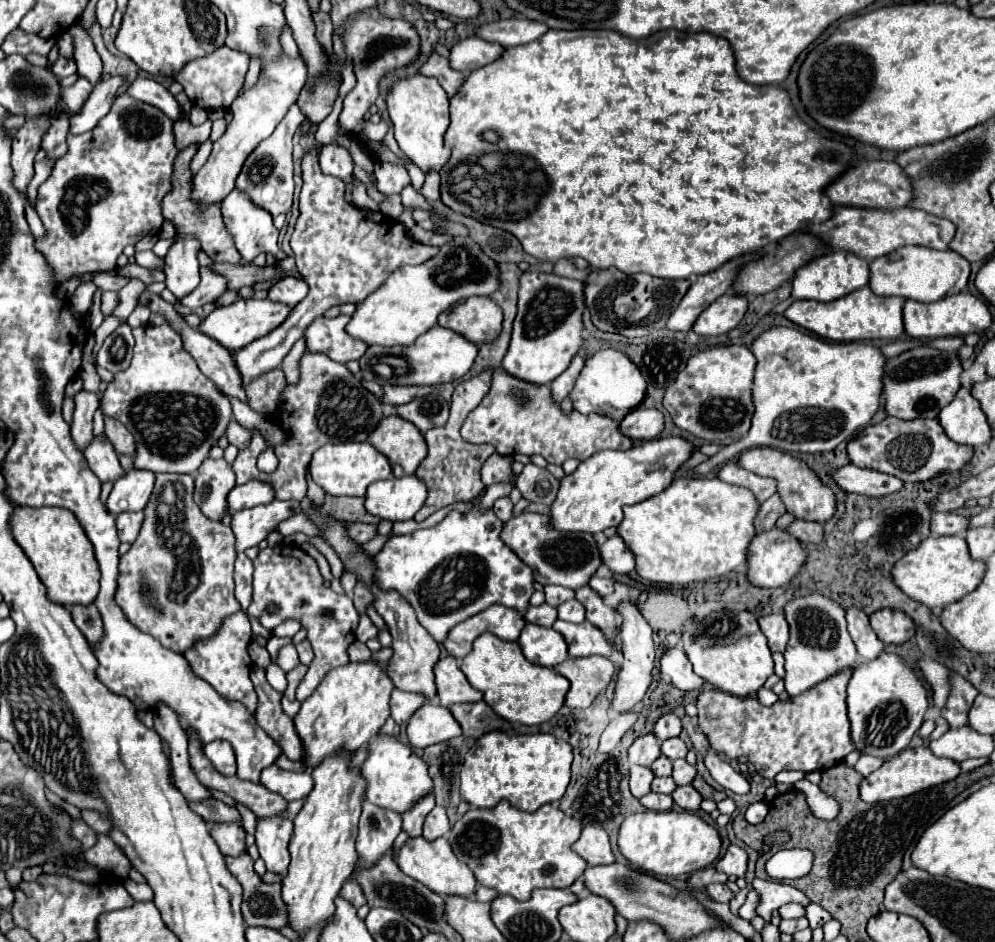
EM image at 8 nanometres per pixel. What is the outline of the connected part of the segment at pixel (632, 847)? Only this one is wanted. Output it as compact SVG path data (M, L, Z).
M644 811L622 821L618 849L634 867L654 877L676 877L712 865L720 855L720 835L714 825L688 811Z

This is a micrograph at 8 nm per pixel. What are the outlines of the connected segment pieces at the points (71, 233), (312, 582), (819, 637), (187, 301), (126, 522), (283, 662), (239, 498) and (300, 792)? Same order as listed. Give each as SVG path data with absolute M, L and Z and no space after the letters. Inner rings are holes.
M120 93L116 99L114 99L114 105L110 107L110 113L106 117L102 117L102 121L90 131L90 133L82 133L82 135L72 135L68 133L68 153L54 165L52 169L52 175L40 185L40 195L38 195L38 203L36 203L36 209L38 209L38 215L48 231L48 235L40 241L36 241L36 247L38 251L42 251L50 263L50 267L54 269L54 277L58 283L64 283L68 281L70 277L74 275L84 275L84 273L94 273L94 271L114 271L116 269L116 259L118 255L122 253L122 249L126 245L134 245L138 243L142 237L146 235L158 235L162 223L164 223L164 217L162 217L162 199L166 197L166 193L172 189L172 173L174 173L174 159L176 155L180 153L178 147L174 145L174 133L172 133L172 121L158 109L154 109L152 105L146 105L146 103L140 103L140 101L134 101L128 93ZM130 103L138 103L138 117L140 117L140 125L138 125L138 131L132 127L130 129Z
M294 545L266 547L254 559L254 599L248 607L248 615L258 617L260 625L268 631L272 631L282 621L296 617L308 631L308 641L314 649L314 661L308 665L308 673L296 689L298 701L310 697L328 671L350 663L346 649L356 641L354 629L358 627L360 619L358 611L354 609L352 597L346 593L340 595L326 587L318 563ZM270 607L276 607L276 611L268 611Z
M812 593L806 597L796 597L784 605L784 617L790 625L790 641L784 651L786 675L784 685L790 697L814 687L826 677L856 663L858 653L854 649L852 637L846 631L844 609L830 597Z
M202 267L202 281L200 281L200 285L192 293L188 293L186 297L182 297L180 303L184 307L196 309L196 307L202 307L206 303L212 303L224 291L226 291L226 279L220 277L220 275L216 275L208 267Z
M138 511L138 513L120 513L116 517L116 527L118 527L120 541L132 543L138 537L138 531L142 527L142 519L144 519L142 511Z
M284 645L280 647L278 651L278 659L276 659L276 665L284 671L290 671L298 665L298 653L296 653L296 647L294 645Z
M248 481L240 487L234 487L228 493L228 513L236 513L254 505L262 505L262 503L270 503L274 499L274 491L268 483L262 481Z
M270 765L270 767L262 769L260 783L266 789L270 789L272 793L282 795L286 801L304 799L314 787L314 781L312 781L310 773L306 773L306 771L302 771L302 773L286 771L286 769L280 769L276 765Z

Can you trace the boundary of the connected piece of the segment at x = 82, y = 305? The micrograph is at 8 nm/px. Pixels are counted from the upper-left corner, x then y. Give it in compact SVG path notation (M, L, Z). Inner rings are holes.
M84 281L78 285L78 289L74 291L72 295L72 311L78 313L78 315L86 315L90 305L92 305L92 297L94 297L94 291L96 291L96 285L92 281Z

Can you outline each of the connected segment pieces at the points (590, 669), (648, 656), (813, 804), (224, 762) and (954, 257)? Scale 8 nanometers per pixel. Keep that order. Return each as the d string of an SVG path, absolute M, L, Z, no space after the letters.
M590 655L582 659L568 657L564 663L556 665L554 671L570 681L570 691L564 705L572 709L586 709L608 687L616 667L606 657Z
M622 601L618 607L618 613L622 615L622 633L620 633L620 641L622 641L622 655L624 655L624 663L622 669L618 673L618 681L616 681L616 691L614 691L614 701L612 701L612 709L616 713L622 711L630 711L638 701L642 701L644 693L648 691L648 685L652 681L652 667L654 667L654 643L652 643L652 629L646 623L646 619L642 617L642 613L638 611L638 607L630 601Z
M802 779L802 781L798 781L794 787L796 787L798 791L802 791L802 793L806 793L808 805L810 805L812 813L814 813L818 819L828 819L828 821L836 819L836 815L838 815L838 811L840 811L840 805L838 805L832 797L828 797L826 793L822 793L818 785L810 783L808 779Z
M212 741L204 745L204 755L210 763L214 763L214 769L222 775L236 775L236 757L234 749L226 741Z
M898 247L894 253L870 261L870 289L876 295L898 295L922 303L934 303L956 295L966 287L968 275L970 263L950 249L936 251L928 247Z

